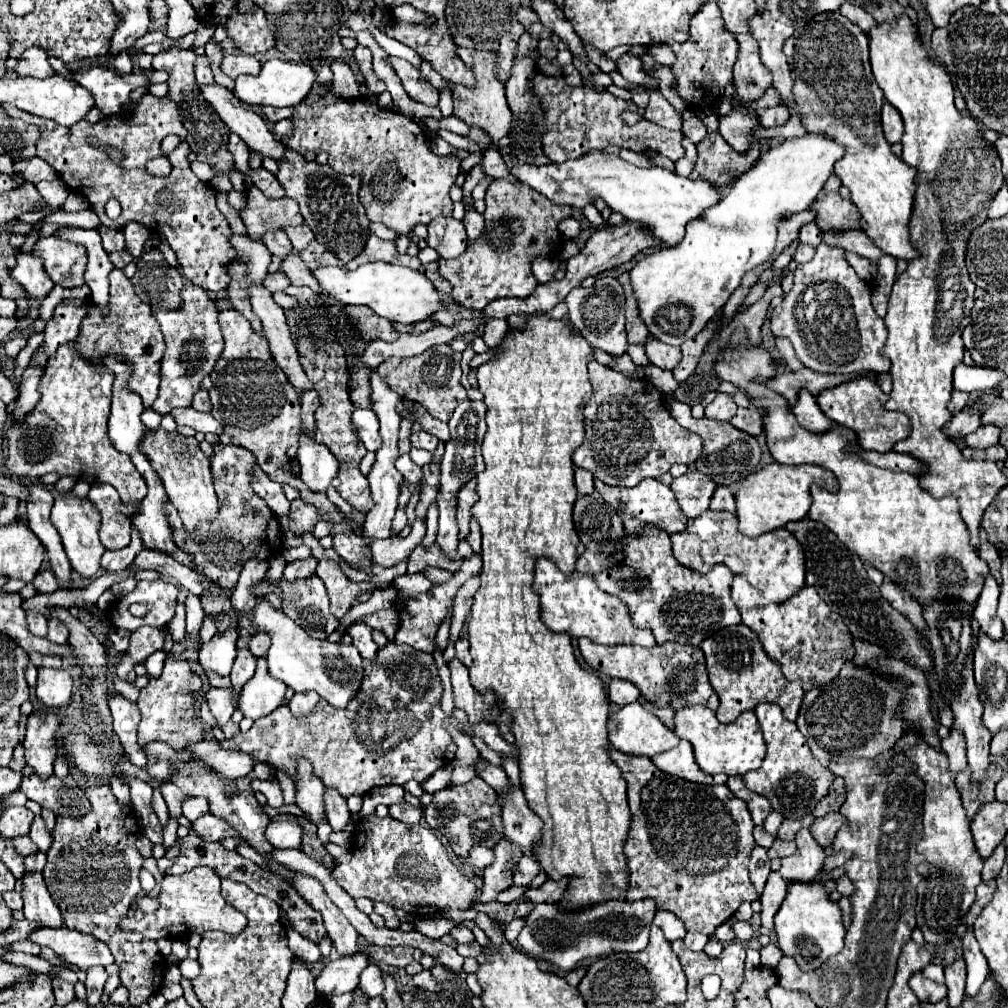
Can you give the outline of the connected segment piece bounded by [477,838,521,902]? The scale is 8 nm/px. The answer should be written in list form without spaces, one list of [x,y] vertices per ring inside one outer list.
[[[503,838],[503,842],[499,842],[499,846],[493,848],[493,852],[495,852],[495,862],[485,868],[485,882],[481,898],[477,898],[477,902],[491,902],[497,898],[501,890],[513,884],[513,870],[515,862],[521,856],[521,850],[513,842]]]

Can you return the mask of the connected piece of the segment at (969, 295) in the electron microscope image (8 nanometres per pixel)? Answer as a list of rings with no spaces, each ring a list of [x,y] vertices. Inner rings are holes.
[[[903,14],[899,16],[899,22],[895,28],[881,24],[869,34],[869,52],[871,52],[871,68],[873,76],[883,90],[887,102],[897,108],[905,122],[905,134],[903,134],[903,162],[911,168],[917,170],[917,194],[915,194],[915,204],[913,204],[913,222],[909,222],[909,232],[911,232],[911,242],[913,248],[919,252],[917,258],[907,262],[907,268],[903,274],[897,276],[897,282],[893,284],[891,292],[891,302],[889,310],[885,316],[885,324],[889,330],[887,344],[885,344],[885,356],[891,360],[891,380],[893,388],[889,394],[889,400],[885,404],[887,410],[897,410],[903,412],[909,418],[911,432],[905,440],[895,442],[893,450],[895,452],[905,452],[915,458],[921,458],[927,464],[927,474],[919,478],[919,484],[931,492],[933,496],[955,496],[959,502],[959,512],[963,522],[969,528],[971,544],[977,548],[979,546],[979,526],[985,508],[991,504],[999,488],[1007,484],[1005,474],[997,468],[995,462],[977,462],[977,460],[965,460],[959,452],[959,448],[947,438],[941,428],[951,420],[951,414],[947,410],[951,392],[953,392],[953,368],[963,360],[963,340],[961,332],[969,324],[969,314],[973,310],[973,292],[975,284],[971,282],[965,266],[965,252],[967,252],[967,238],[973,234],[973,230],[987,220],[987,210],[991,204],[991,198],[1001,190],[1005,184],[1003,172],[1001,172],[1001,162],[991,146],[981,136],[979,124],[971,116],[963,116],[957,112],[953,104],[953,84],[949,74],[935,64],[923,44],[917,40],[913,22]],[[921,184],[925,188],[929,186],[931,196],[921,194]],[[943,292],[951,292],[953,300],[941,302]]]

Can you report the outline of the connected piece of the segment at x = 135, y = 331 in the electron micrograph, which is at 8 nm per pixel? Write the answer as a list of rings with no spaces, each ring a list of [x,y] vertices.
[[[113,268],[109,274],[109,280],[111,280],[111,298],[107,304],[109,312],[103,314],[99,306],[95,306],[91,300],[87,302],[89,312],[81,322],[81,332],[75,340],[75,350],[85,360],[95,364],[101,364],[107,354],[115,354],[123,362],[131,364],[133,374],[129,378],[129,390],[139,394],[143,400],[143,406],[149,408],[155,402],[157,390],[159,390],[159,362],[165,350],[163,334],[151,314],[151,308],[137,298],[135,288],[131,286],[131,280],[125,276],[125,272],[119,268]]]

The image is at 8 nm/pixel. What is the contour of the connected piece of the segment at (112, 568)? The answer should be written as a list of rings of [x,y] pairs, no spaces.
[[[133,526],[129,546],[121,548],[121,550],[113,550],[113,552],[103,554],[103,558],[101,558],[101,570],[107,572],[107,574],[123,572],[135,560],[137,552],[141,552],[141,550],[143,550],[143,542],[139,538],[139,530],[135,530],[135,526]]]

